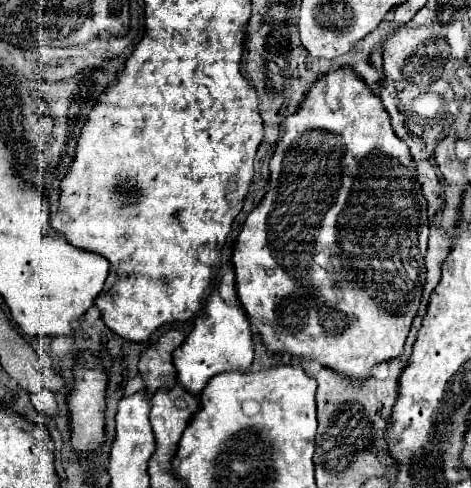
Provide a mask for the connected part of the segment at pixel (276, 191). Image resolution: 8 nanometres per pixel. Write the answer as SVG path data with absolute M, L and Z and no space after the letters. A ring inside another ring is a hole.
M335 70L335 72L329 72L325 76L321 76L309 90L305 102L299 106L299 110L291 116L287 116L283 122L281 122L281 136L279 136L279 142L277 142L277 150L271 158L271 176L269 176L269 190L265 194L265 198L261 200L261 204L247 216L245 220L245 226L237 238L237 246L233 250L233 268L235 268L235 284L237 284L237 296L241 300L241 306L251 322L251 326L261 334L263 338L263 344L269 352L275 352L275 354L289 354L291 358L309 358L309 360L317 360L321 362L325 368L331 368L333 372L337 374L343 374L345 378L349 378L351 382L365 382L369 376L371 376L371 370L381 364L381 362L387 362L391 358L397 358L403 354L403 344L407 340L407 334L411 330L411 322L419 310L419 304L421 304L421 296L423 296L423 286L425 286L425 276L427 276L427 266L425 266L425 252L427 252L427 236L429 236L429 224L427 224L427 200L423 196L423 188L421 188L421 182L417 180L417 172L415 172L415 166L413 166L413 160L411 160L411 154L409 154L409 148L405 146L405 142L401 142L401 138L397 138L397 134L393 134L393 128L389 124L389 114L385 112L385 108L381 106L381 100L367 88L367 84L351 70Z

